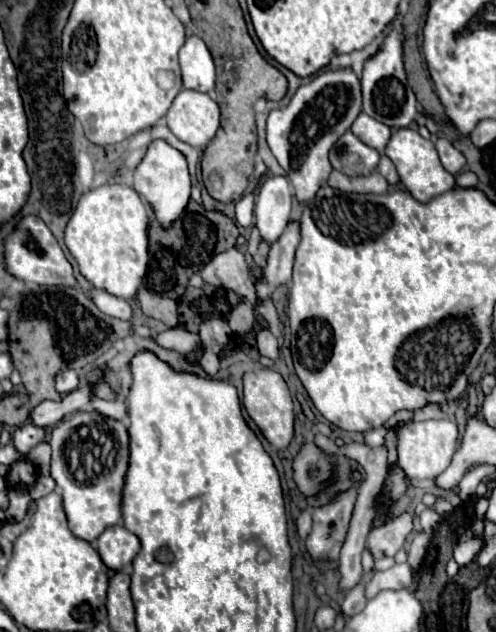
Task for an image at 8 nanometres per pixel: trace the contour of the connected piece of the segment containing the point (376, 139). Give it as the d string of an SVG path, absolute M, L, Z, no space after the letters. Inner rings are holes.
M360 112L360 116L354 120L352 132L354 132L364 144L368 144L368 146L380 150L380 154L384 152L384 146L388 144L388 138L392 138L392 130L390 130L386 124L382 124L382 122L378 122L378 120L370 118L370 116L364 114L364 112Z

